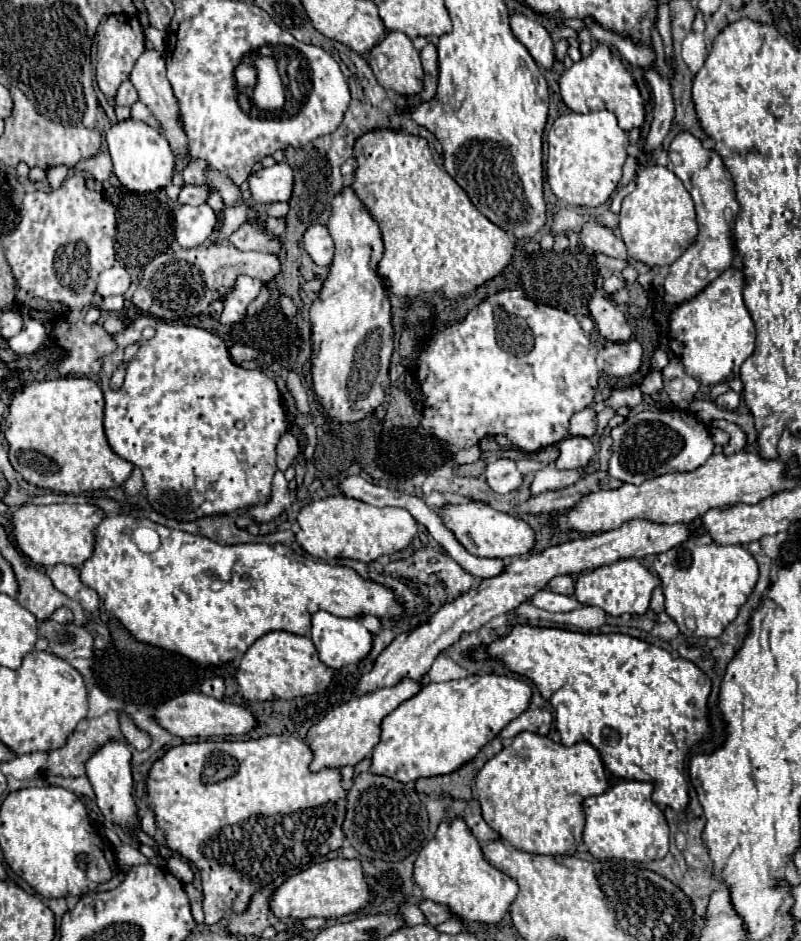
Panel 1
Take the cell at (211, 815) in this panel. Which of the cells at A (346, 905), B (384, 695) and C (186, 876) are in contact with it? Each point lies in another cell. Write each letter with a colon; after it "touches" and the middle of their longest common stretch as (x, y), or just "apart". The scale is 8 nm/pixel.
A: touches (305, 869)
B: touches (312, 759)
C: touches (184, 859)

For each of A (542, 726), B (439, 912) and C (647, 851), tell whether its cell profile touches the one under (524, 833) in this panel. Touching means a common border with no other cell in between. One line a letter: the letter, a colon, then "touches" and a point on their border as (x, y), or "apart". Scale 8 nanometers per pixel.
A: touches (530, 732)
B: apart
C: touches (585, 814)

